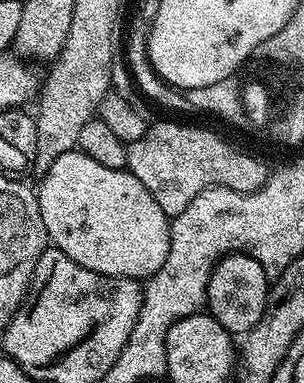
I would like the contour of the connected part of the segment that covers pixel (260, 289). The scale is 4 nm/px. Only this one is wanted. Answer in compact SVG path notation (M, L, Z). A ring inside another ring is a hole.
M233 253L224 256L216 262L216 267L208 278L208 297L206 300L207 314L213 315L233 337L243 337L262 321L262 313L266 309L268 288L270 286L269 272L254 261L254 257Z

